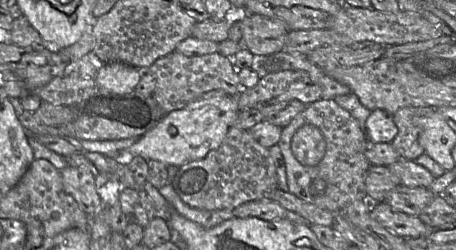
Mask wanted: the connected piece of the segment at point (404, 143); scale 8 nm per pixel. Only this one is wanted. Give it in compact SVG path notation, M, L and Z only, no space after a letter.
M402 107L393 114L397 135L391 144L400 159L414 161L424 153L419 142L420 118L434 111L433 107Z

